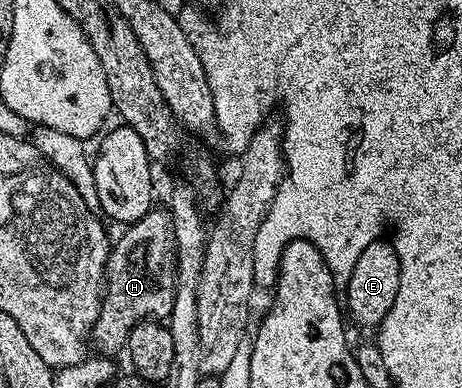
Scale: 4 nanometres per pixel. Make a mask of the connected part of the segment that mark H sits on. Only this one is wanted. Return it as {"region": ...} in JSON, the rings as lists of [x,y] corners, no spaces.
{"region":[[[151,209],[137,223],[124,228],[125,236],[112,244],[109,263],[105,267],[105,290],[101,300],[101,316],[95,321],[91,336],[92,346],[97,346],[102,356],[116,356],[116,351],[126,350],[131,329],[149,320],[168,320],[173,307],[174,288],[177,286],[177,261],[174,255],[173,221],[168,210]]]}

